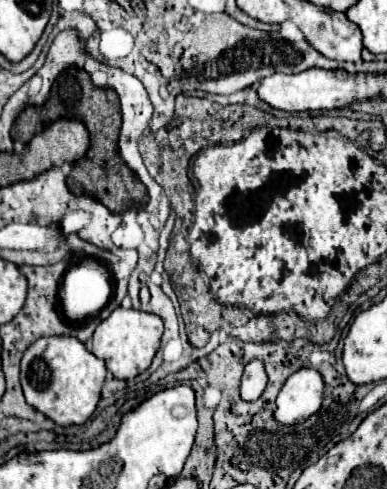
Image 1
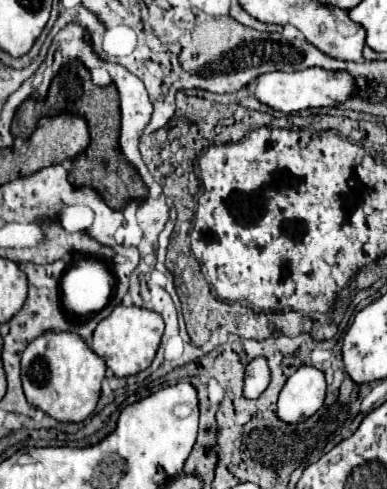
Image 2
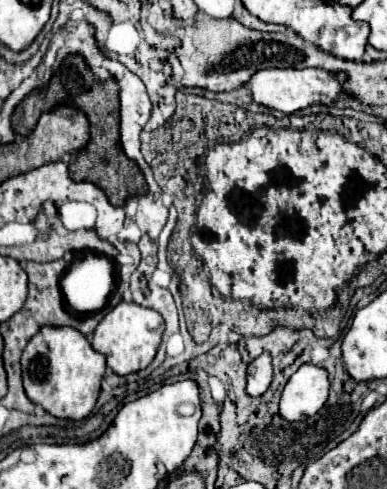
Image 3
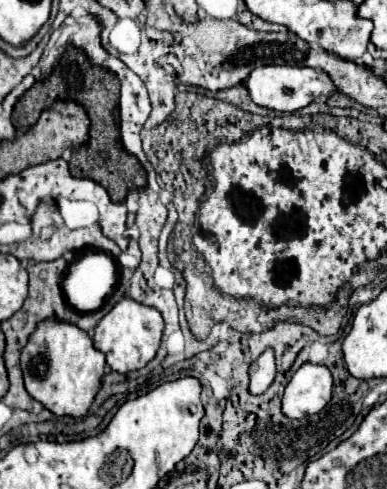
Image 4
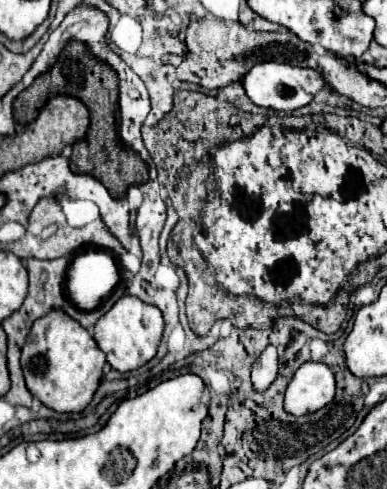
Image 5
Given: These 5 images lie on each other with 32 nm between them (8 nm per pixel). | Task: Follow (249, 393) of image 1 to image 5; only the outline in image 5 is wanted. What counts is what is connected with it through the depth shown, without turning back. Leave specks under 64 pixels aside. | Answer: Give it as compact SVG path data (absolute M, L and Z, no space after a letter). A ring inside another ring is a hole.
M268 346L260 358L252 364L252 388L264 392L278 376L278 354L274 346Z

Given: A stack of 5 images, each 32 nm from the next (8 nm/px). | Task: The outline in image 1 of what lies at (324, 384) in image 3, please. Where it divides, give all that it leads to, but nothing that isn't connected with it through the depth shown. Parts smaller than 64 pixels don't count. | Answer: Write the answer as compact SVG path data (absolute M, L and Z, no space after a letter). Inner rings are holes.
M302 368L294 372L276 398L274 420L284 426L300 424L320 408L322 390L324 380L314 368Z

